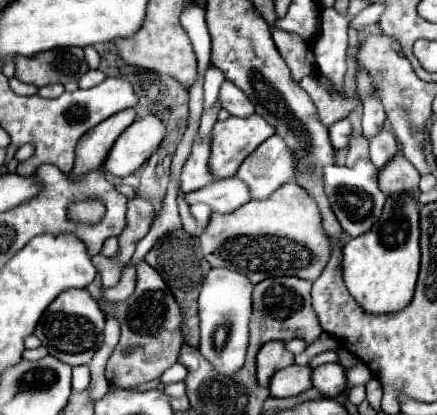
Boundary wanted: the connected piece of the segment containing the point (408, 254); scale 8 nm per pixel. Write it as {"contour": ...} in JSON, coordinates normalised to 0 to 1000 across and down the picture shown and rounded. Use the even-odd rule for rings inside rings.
{"contour":[[[938,465],[897,470],[883,480],[879,508],[870,528],[856,537],[856,547],[810,571],[787,595],[787,677],[796,701],[810,711],[810,720],[847,754],[897,754],[924,745],[943,725],[947,687],[957,672],[961,648],[961,508],[957,508],[957,475]]]}

